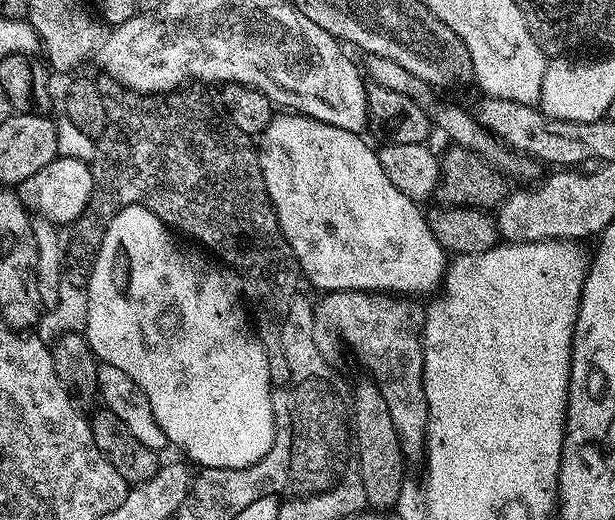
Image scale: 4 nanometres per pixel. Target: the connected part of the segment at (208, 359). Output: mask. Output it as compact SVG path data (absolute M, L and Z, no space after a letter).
M144 203L126 205L123 209L117 210L107 224L107 231L95 255L94 269L91 271L85 291L88 299L88 315L84 326L86 341L101 364L124 371L124 375L128 375L128 379L132 379L132 383L136 383L136 387L140 387L140 391L148 395L148 403L152 403L152 415L156 415L156 423L160 423L160 431L164 431L171 446L175 445L180 452L187 453L191 457L189 460L202 469L243 469L268 455L274 442L274 412L270 398L272 382L268 355L251 328L246 308L238 297L237 282L221 263L189 244L177 242L170 226L165 225Z

